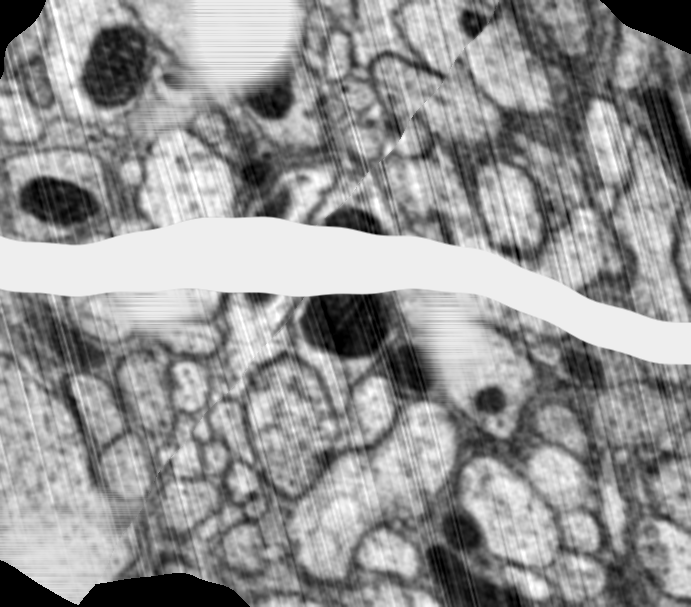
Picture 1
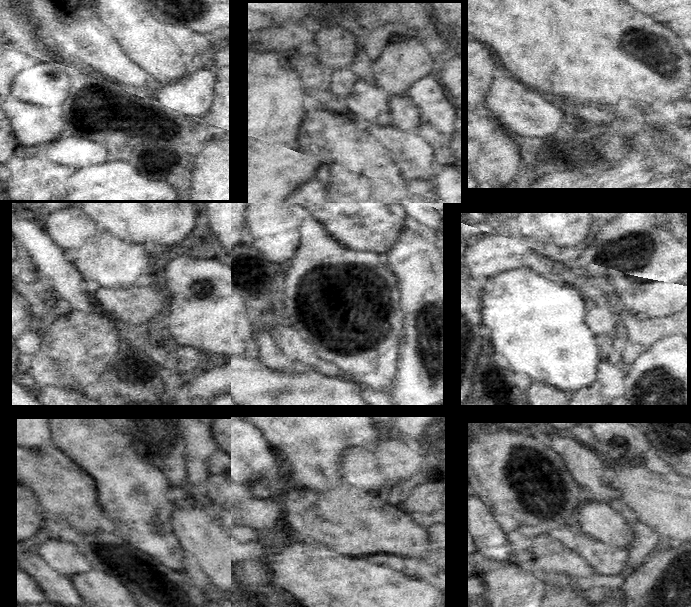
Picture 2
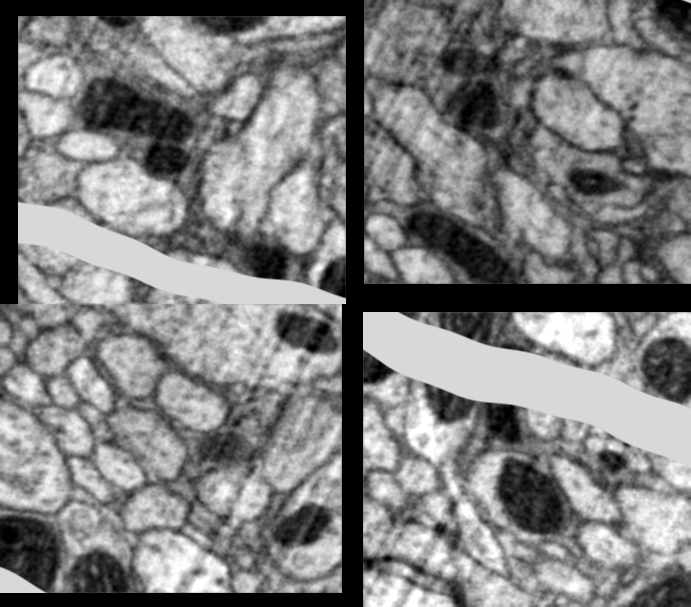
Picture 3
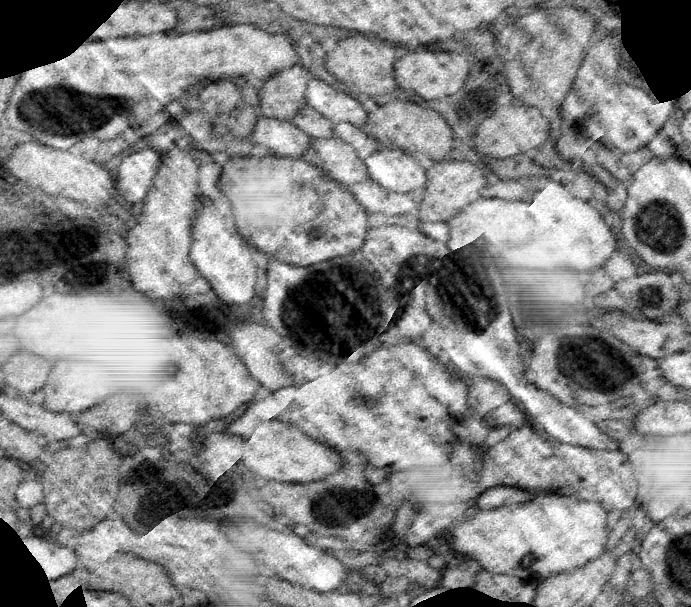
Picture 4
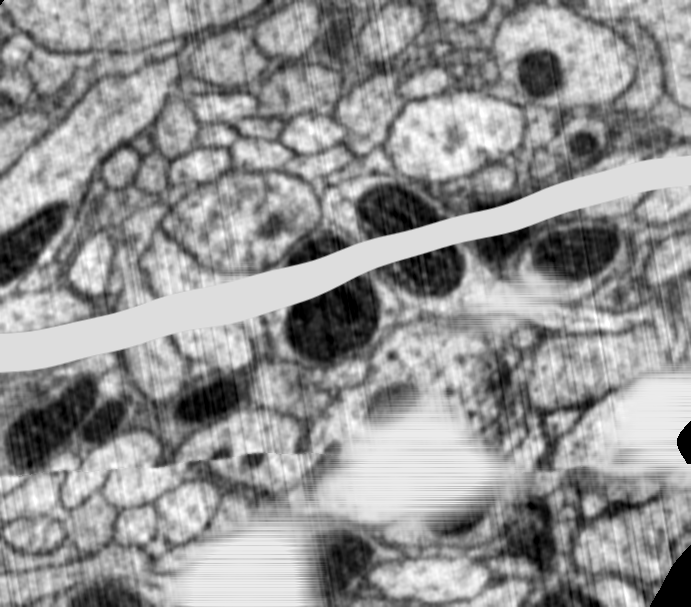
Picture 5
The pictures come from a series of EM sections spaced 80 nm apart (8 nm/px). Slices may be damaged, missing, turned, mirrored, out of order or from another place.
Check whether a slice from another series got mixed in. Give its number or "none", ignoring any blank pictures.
none

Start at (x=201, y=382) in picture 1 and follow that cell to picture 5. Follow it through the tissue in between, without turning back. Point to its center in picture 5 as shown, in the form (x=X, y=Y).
(x=312, y=132)

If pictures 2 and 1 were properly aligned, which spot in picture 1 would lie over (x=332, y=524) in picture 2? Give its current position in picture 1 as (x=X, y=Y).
(x=460, y=95)

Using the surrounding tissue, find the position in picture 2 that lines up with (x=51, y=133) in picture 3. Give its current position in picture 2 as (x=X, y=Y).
(x=40, y=139)

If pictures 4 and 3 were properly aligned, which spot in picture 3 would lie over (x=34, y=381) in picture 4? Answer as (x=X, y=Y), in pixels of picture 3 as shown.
(x=61, y=266)

